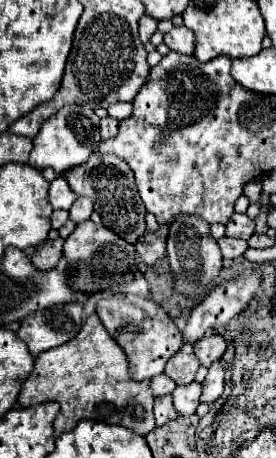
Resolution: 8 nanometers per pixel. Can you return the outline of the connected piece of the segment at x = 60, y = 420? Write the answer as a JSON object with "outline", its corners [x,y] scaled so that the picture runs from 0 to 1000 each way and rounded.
{"outline":[[[330,683],[272,740],[185,766],[156,766],[127,784],[112,823],[83,836],[69,858],[69,884],[120,889],[163,876],[207,876],[221,897],[192,919],[199,945],[257,941],[293,915],[330,915],[388,928],[460,932],[496,950],[533,950],[562,932],[562,867],[540,832],[482,832],[460,806],[467,793],[446,762],[417,749],[417,740],[402,740],[351,683]]]}

